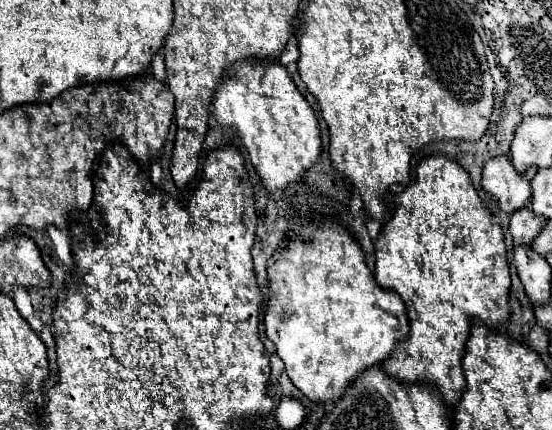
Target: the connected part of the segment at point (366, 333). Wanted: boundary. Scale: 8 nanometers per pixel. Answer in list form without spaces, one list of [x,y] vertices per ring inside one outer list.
[[[311,223],[299,229],[299,237],[297,241],[287,241],[269,261],[267,273],[273,297],[263,323],[293,385],[315,403],[333,403],[345,395],[349,385],[361,377],[365,369],[389,359],[395,345],[407,339],[409,319],[405,301],[395,291],[385,291],[377,285],[373,273],[365,265],[361,247],[339,223]]]

